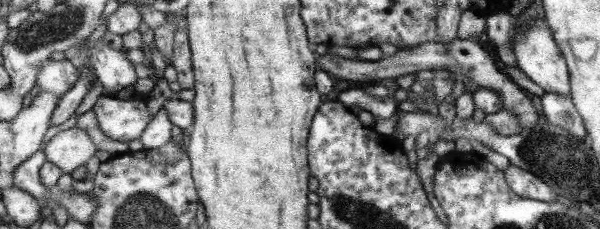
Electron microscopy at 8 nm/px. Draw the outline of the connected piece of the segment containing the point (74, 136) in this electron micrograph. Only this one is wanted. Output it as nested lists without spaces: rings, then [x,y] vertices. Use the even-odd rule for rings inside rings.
[[[73,127],[51,138],[44,150],[46,158],[60,167],[63,174],[76,175],[97,152],[86,131]]]

